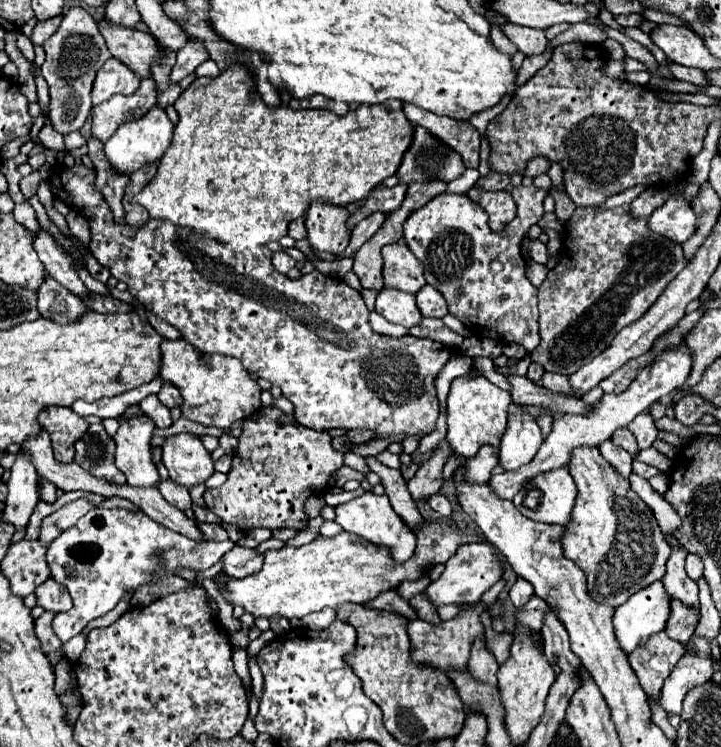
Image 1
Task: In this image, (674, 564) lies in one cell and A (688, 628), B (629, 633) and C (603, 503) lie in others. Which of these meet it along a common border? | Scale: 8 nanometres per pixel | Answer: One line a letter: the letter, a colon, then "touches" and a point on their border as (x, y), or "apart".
A: touches (684, 603)
B: touches (665, 589)
C: touches (666, 563)

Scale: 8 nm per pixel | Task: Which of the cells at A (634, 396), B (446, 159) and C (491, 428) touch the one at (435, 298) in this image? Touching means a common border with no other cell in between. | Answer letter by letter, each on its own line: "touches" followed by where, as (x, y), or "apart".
A: apart
B: apart
C: apart

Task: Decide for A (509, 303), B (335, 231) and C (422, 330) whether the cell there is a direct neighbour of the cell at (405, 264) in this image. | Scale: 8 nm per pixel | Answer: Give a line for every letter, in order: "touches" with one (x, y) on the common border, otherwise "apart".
A: touches (417, 258)
B: apart
C: apart

